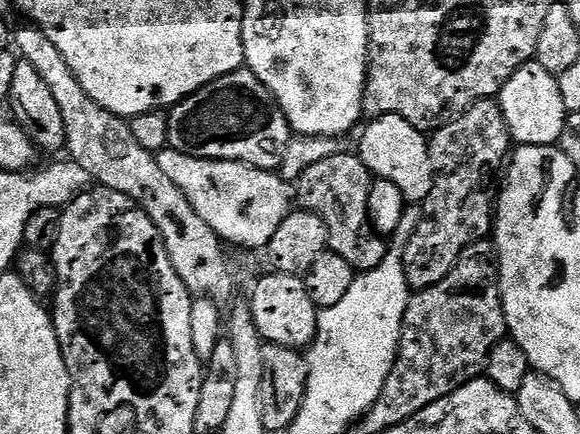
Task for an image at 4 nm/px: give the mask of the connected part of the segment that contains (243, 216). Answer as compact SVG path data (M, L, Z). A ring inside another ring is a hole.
M168 147L156 154L156 159L163 175L187 195L187 203L199 211L199 219L203 219L222 242L264 250L271 235L279 231L279 223L291 212L291 201L289 205L285 198L286 186L276 172L256 169L242 161L207 161Z

